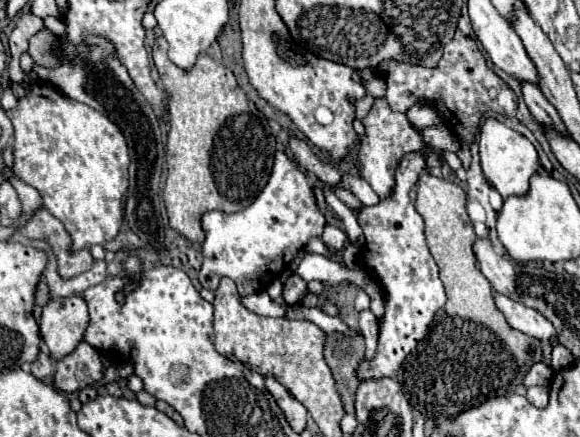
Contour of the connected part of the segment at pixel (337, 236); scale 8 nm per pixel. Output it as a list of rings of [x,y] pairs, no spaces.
[[[327,225],[325,231],[323,231],[323,243],[331,249],[345,249],[345,243],[347,243],[347,235],[345,231],[341,231],[339,227],[333,227],[333,225]]]

